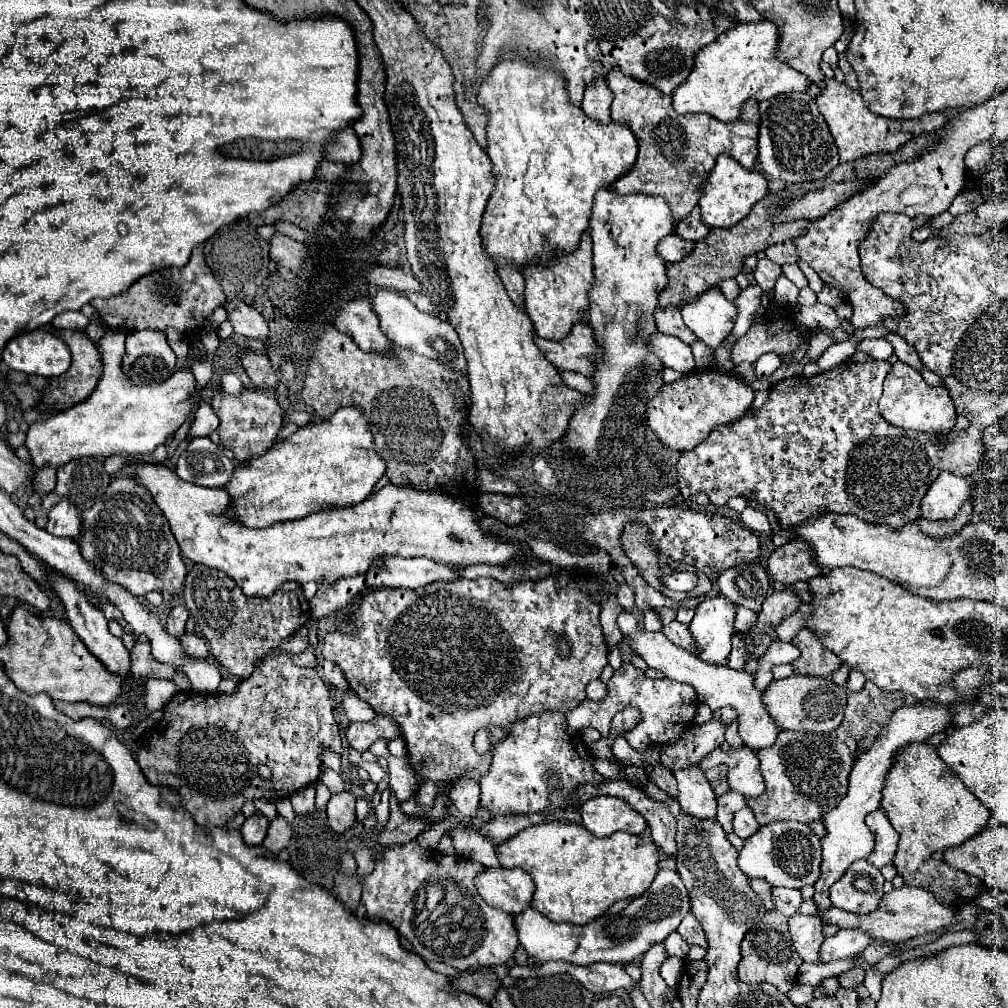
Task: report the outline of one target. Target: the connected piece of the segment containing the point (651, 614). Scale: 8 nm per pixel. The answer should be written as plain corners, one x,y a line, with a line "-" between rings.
645,610
643,612
643,626
649,630
649,632
661,632
663,630
663,624
661,624
661,618
655,610

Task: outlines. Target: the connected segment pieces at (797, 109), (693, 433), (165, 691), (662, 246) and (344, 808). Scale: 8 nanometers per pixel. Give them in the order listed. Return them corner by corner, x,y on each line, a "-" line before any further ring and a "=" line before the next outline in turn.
791,92
773,96
771,100
759,102
759,112
759,168
767,176
791,186
797,182
821,180
839,164
835,142
809,94
=
703,370
695,376
663,384
661,392
647,404
647,424
663,444
673,450
693,450
707,434
721,424
731,424
753,404
753,390
733,374
=
147,680
145,682
145,708
147,708
147,716
151,716
155,710
161,710
177,692
179,692
179,688
173,682
167,682
167,680
=
669,234
665,238
659,240
657,246
657,254
663,258
663,262
671,264
671,262
679,262
681,258
685,258
687,254
691,254
693,250
693,242
681,240
677,234
=
341,792
331,796
327,804
327,820
333,832
341,834
355,824
355,800
357,798
353,792

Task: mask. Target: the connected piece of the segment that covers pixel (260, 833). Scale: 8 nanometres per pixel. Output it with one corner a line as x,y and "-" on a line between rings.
255,812
241,826
241,836
247,842
247,846
259,846
267,834
267,828
269,828
269,820
261,812

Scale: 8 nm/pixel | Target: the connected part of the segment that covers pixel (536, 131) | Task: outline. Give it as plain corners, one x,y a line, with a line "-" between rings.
507,52
477,86
477,104
489,114
487,154
493,160
493,172
497,178
481,224
481,238
487,256
497,266
515,266
521,272
527,264
547,266
549,258
575,252
581,234
589,226
595,192
609,188
615,178
621,178
621,174
635,164
637,140
633,132
617,122
603,126
587,118
581,108
567,100
565,82
559,74
535,68
513,52

